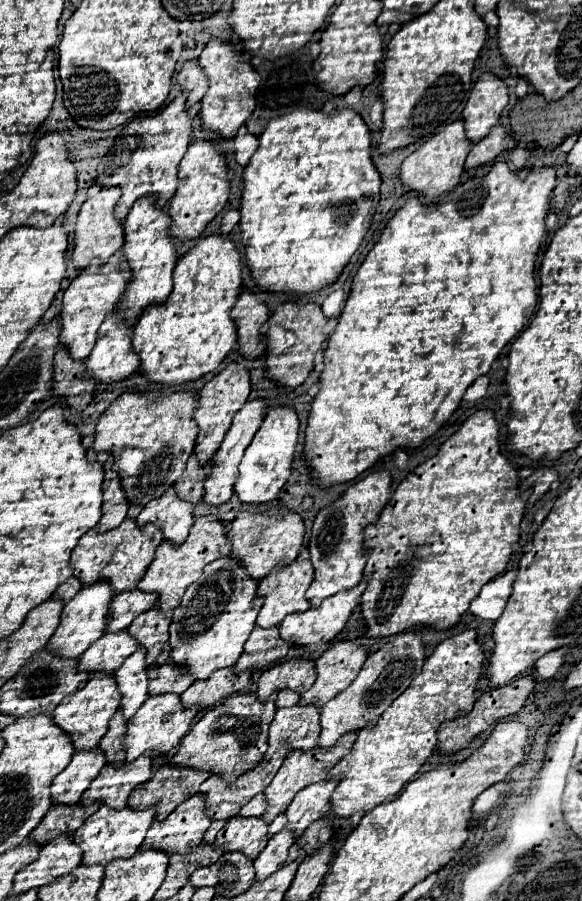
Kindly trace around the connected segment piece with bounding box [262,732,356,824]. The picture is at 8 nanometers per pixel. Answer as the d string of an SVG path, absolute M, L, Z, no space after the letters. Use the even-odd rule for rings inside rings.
M350 732L350 734L346 734L336 746L332 746L332 748L328 748L328 750L326 750L326 748L314 748L312 752L292 752L292 754L288 754L288 758L286 758L284 764L280 766L278 774L274 776L274 780L270 782L270 786L264 790L264 796L266 796L266 804L268 804L268 806L266 806L264 814L262 814L262 818L270 824L278 814L286 812L286 808L288 808L288 804L294 800L296 792L300 792L300 790L306 788L308 784L314 784L314 782L324 780L326 774L350 752L354 740L356 740L356 732Z

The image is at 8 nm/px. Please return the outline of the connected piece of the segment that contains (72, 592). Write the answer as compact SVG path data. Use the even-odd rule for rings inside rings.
M70 578L68 582L64 582L56 592L54 592L54 598L60 598L64 604L68 600L72 600L76 596L76 592L80 590L80 582L76 578Z

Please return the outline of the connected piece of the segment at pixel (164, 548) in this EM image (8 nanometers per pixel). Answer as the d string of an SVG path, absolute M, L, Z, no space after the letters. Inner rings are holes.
M200 516L200 518L196 518L186 542L180 548L172 546L170 542L162 542L158 546L156 556L154 556L152 564L148 566L146 576L140 580L138 588L144 592L158 594L160 610L170 612L180 604L186 588L202 576L204 566L218 560L218 558L224 558L228 554L230 554L230 540L226 538L222 522L218 522L216 516Z

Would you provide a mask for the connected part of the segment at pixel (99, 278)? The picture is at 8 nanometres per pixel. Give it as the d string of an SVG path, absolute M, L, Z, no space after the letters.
M118 250L106 266L92 264L92 268L86 268L78 274L76 280L72 280L70 288L66 288L62 298L62 312L60 312L60 344L70 352L74 360L86 360L88 352L92 352L96 344L96 334L100 328L100 320L108 316L108 312L114 310L116 302L120 300L120 294L128 286L130 278L130 266Z

